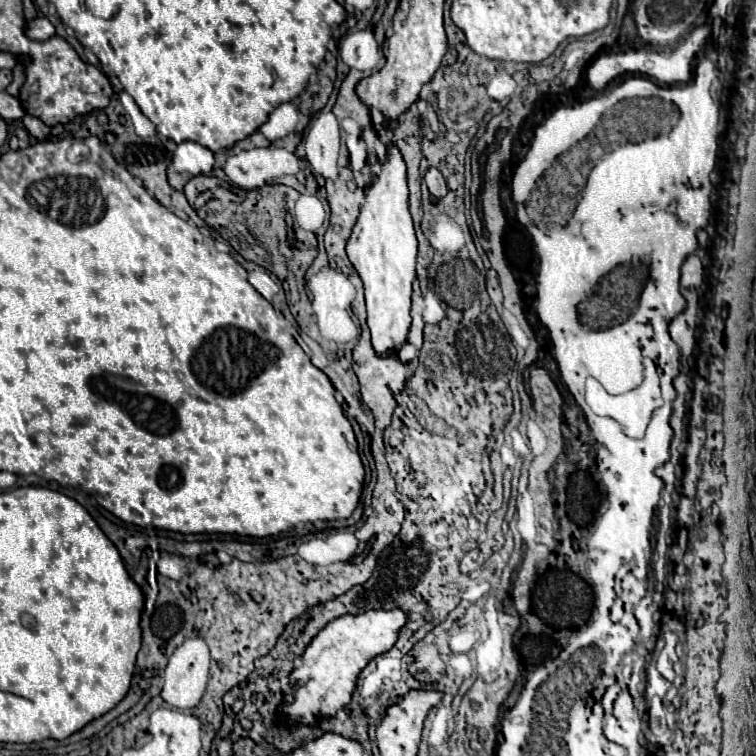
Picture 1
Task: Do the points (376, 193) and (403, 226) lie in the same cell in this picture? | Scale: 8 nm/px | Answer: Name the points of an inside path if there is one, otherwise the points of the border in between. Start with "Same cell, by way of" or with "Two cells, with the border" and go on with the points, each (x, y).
Same cell, by way of (388, 211)

